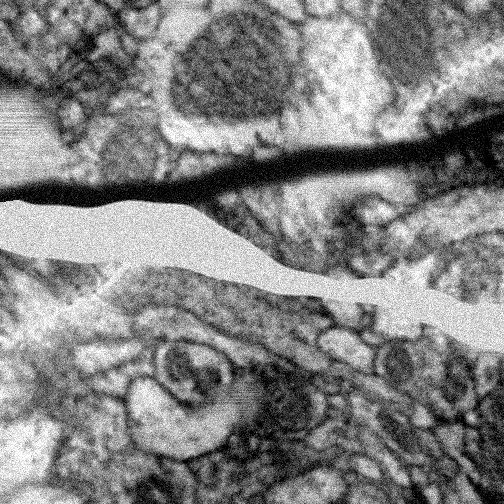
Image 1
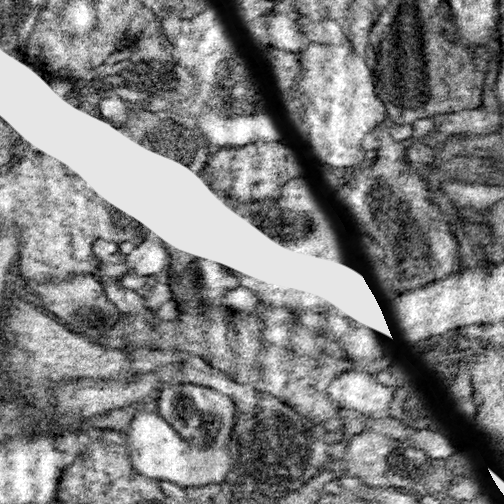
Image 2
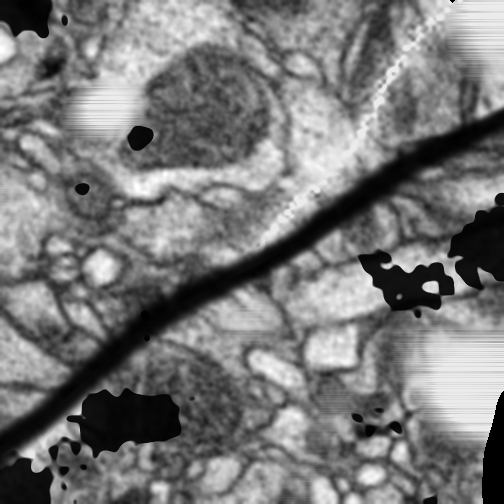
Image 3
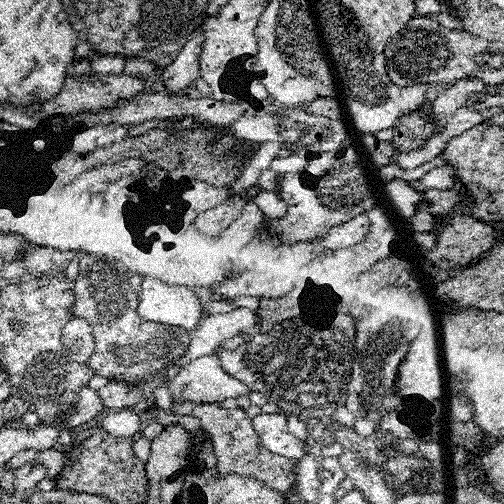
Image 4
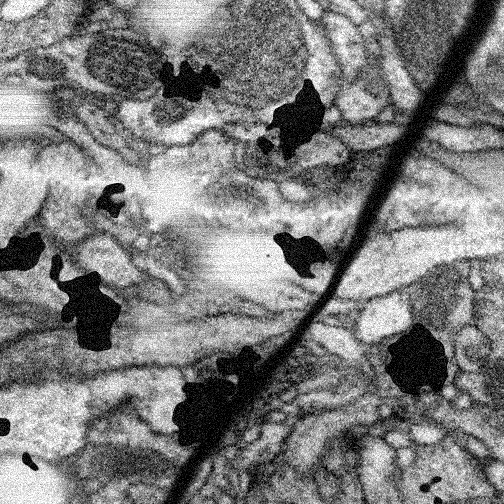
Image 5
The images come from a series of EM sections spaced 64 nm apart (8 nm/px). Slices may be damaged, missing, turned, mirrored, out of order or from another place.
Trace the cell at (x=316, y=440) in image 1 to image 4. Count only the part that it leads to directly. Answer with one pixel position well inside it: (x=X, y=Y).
(x=272, y=428)

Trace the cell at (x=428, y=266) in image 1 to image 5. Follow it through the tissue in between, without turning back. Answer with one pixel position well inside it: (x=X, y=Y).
(x=384, y=318)

